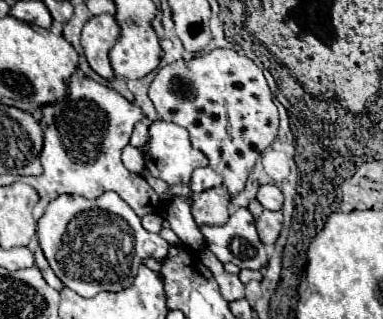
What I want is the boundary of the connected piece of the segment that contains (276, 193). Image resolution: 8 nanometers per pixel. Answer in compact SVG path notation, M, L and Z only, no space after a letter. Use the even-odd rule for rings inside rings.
M260 186L258 190L258 202L268 210L280 210L284 196L278 186Z

